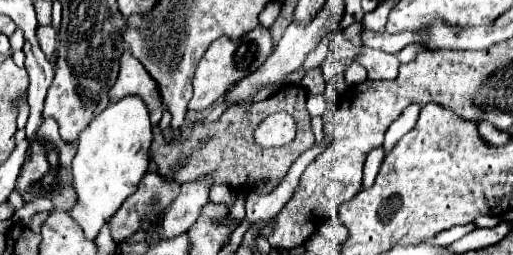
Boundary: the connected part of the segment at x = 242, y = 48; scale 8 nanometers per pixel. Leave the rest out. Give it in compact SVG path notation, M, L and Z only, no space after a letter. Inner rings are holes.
M263 25L255 27L253 31L249 31L245 37L241 37L237 41L233 41L229 37L217 39L197 65L195 79L193 79L195 93L193 93L193 99L189 103L189 109L203 111L203 109L211 107L233 83L237 83L245 75L251 75L253 71L257 71L267 61L267 57L273 53L273 49L275 49L275 43L271 39L271 31Z

